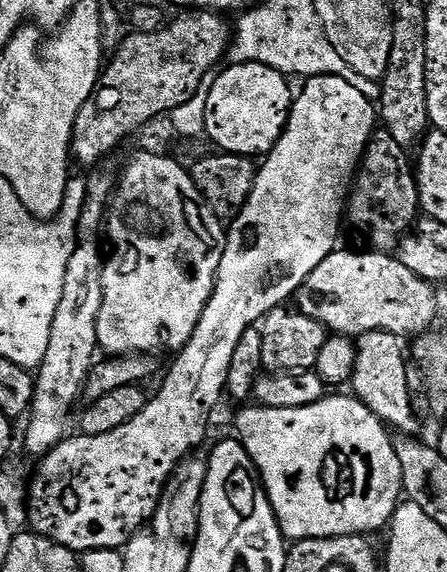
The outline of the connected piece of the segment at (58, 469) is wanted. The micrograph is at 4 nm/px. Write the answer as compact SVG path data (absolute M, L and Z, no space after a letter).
M321 74L315 78L308 78L301 85L302 91L300 89L297 91L294 106L290 109L290 119L286 125L286 131L280 136L274 149L265 155L258 172L258 179L254 181L252 196L248 196L248 204L242 209L242 213L229 223L226 230L226 247L222 249L218 277L214 279L214 291L200 316L200 324L196 324L196 332L192 332L188 344L182 347L180 353L175 357L179 358L171 364L170 371L166 374L166 383L159 388L155 398L153 395L147 401L142 411L136 416L132 416L132 420L128 424L120 424L120 428L112 428L112 432L104 432L104 436L88 436L84 433L79 433L78 438L67 436L62 439L59 446L52 448L40 459L37 463L38 475L35 478L33 475L28 486L29 525L32 527L33 533L51 538L53 542L64 544L69 550L75 552L85 552L96 548L116 550L125 547L131 536L138 533L154 517L162 493L166 491L166 481L174 475L175 468L191 457L197 451L194 449L205 440L206 429L210 426L210 417L213 416L218 401L226 394L228 368L232 368L232 352L236 352L236 343L240 341L240 336L244 336L246 330L257 327L268 312L289 303L297 295L298 289L308 280L312 268L316 268L316 264L320 264L320 260L327 258L339 245L338 221L341 218L343 221L344 215L347 213L352 183L359 166L362 165L362 157L366 155L366 146L370 143L370 137L373 136L376 129L376 106L368 96L364 96L364 92L360 92L358 86L352 85L348 80L335 74Z

